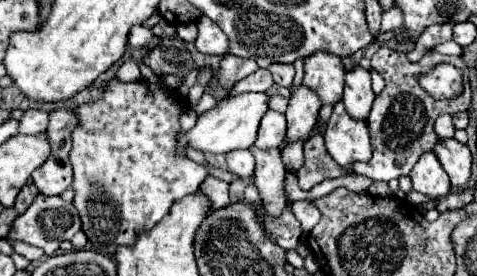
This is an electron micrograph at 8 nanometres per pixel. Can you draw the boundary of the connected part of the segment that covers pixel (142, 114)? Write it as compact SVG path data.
M118 78L108 82L108 88L100 100L76 108L78 126L72 132L74 146L70 152L70 162L74 166L72 186L76 192L74 206L80 212L82 230L98 252L114 256L120 246L134 246L138 232L154 228L170 212L170 206L176 200L194 194L208 174L228 183L234 178L230 172L212 166L202 166L188 158L184 160L176 156L176 136L180 130L178 112L182 108L184 104L178 94L170 96L162 88L146 80L120 82Z

